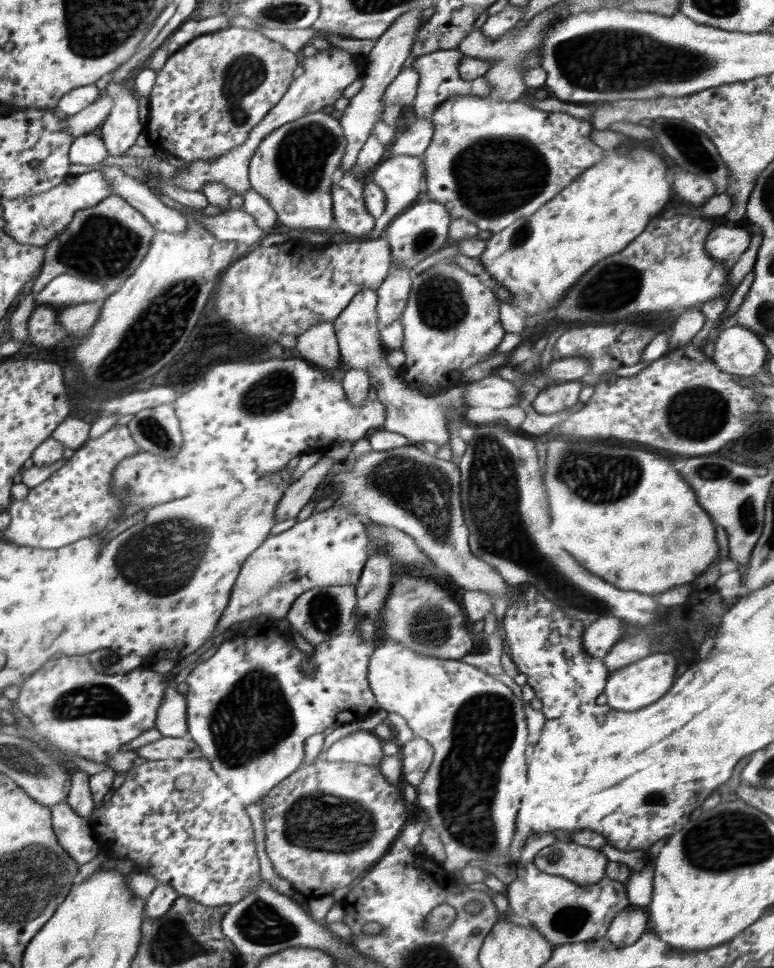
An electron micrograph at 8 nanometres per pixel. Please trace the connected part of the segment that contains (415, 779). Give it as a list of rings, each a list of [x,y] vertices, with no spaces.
[[[414,736],[401,746],[402,773],[408,784],[417,787],[422,783],[428,767],[432,764],[433,756],[434,750],[431,744],[420,737]]]

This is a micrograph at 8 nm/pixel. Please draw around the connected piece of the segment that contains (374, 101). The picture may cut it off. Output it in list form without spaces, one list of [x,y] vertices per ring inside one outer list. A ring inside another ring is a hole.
[[[414,10],[400,16],[382,36],[379,36],[374,41],[373,49],[366,55],[367,66],[362,70],[359,78],[359,80],[362,80],[362,90],[354,97],[349,98],[350,103],[344,110],[344,115],[339,119],[339,123],[342,124],[342,130],[344,130],[344,138],[346,138],[346,151],[344,151],[342,159],[340,159],[337,176],[341,176],[341,174],[353,168],[356,157],[360,154],[360,149],[364,146],[373,126],[382,115],[384,111],[384,91],[398,77],[406,58],[411,56],[412,43],[416,39],[418,29],[422,27],[418,20],[421,12],[422,10]]]

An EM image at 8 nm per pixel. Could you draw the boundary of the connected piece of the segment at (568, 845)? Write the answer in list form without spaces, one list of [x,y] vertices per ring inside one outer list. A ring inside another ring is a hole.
[[[556,840],[536,852],[533,863],[546,874],[584,885],[596,884],[606,876],[608,858],[599,849],[580,846],[572,840]]]

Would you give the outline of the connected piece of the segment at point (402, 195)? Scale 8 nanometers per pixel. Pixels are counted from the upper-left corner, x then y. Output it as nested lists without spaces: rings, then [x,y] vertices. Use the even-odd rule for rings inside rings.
[[[392,155],[382,162],[372,180],[386,196],[384,213],[375,219],[374,234],[378,236],[395,216],[423,197],[420,184],[424,179],[422,156]]]

